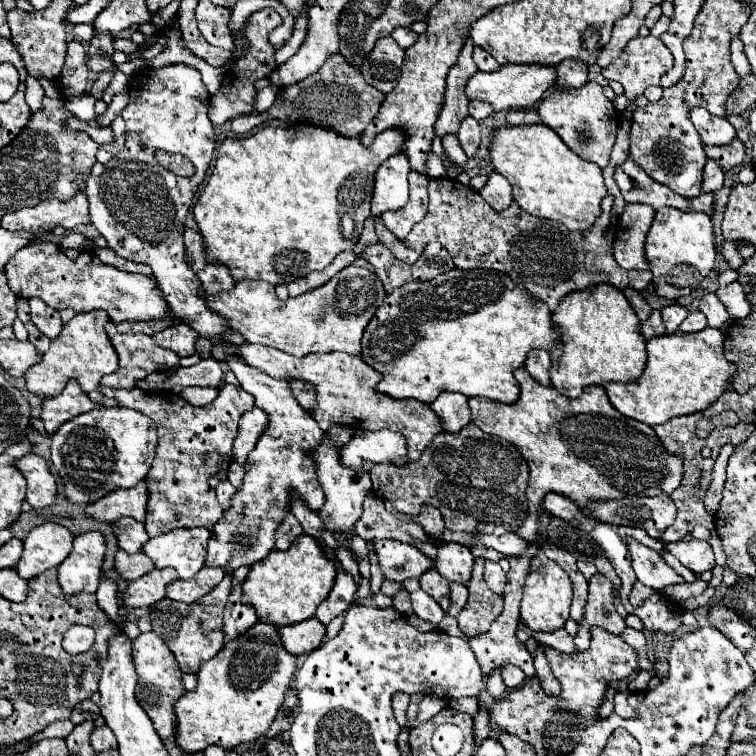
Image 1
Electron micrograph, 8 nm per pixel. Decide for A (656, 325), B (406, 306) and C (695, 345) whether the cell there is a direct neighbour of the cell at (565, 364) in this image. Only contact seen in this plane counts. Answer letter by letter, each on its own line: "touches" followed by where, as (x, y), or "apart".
A: touches (641, 332)
B: touches (556, 327)
C: touches (640, 375)

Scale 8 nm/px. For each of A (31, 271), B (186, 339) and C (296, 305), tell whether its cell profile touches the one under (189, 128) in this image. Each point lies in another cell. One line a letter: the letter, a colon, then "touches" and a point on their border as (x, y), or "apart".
A: touches (163, 295)
B: touches (188, 325)
C: touches (216, 311)

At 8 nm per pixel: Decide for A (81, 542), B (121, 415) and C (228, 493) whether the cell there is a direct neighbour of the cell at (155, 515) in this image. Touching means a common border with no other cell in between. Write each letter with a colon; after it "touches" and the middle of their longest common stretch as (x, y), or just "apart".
A: apart
B: touches (155, 427)
C: touches (217, 496)

